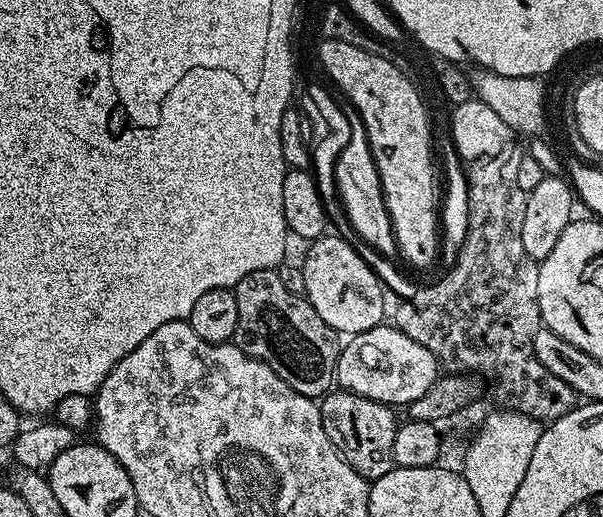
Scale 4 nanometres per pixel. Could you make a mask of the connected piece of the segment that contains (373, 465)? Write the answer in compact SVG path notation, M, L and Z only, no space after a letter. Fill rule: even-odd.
M329 391L319 402L322 427L330 435L330 443L358 471L358 475L369 482L386 475L394 467L394 435L398 418L389 406L347 391Z

